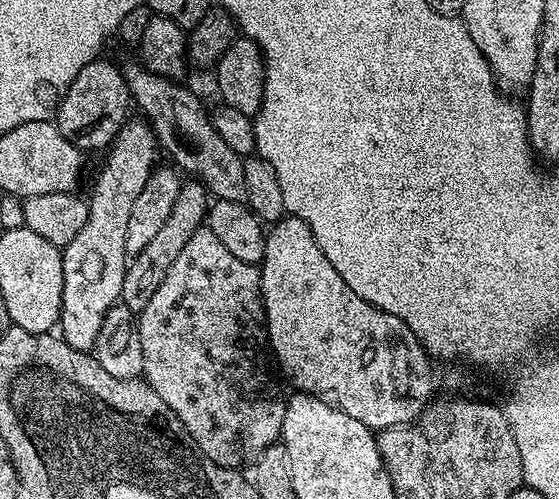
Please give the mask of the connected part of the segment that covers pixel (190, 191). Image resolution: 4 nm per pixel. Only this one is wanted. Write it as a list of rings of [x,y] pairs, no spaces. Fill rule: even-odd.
[[[188,180],[181,185],[178,200],[174,200],[174,209],[170,212],[166,224],[162,224],[154,240],[150,240],[150,244],[146,244],[142,252],[131,255],[128,270],[122,280],[120,302],[123,306],[133,312],[139,312],[146,308],[146,304],[150,304],[150,296],[154,296],[154,292],[158,292],[158,284],[166,280],[170,264],[174,264],[174,260],[182,253],[182,248],[190,241],[190,236],[194,236],[194,232],[198,232],[205,225],[209,205],[210,191],[203,182]]]

